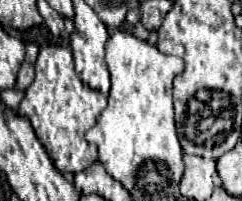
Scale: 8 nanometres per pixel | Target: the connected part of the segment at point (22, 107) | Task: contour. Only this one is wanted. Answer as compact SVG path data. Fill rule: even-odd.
M49 45L41 48L37 56L35 80L25 90L25 98L21 100L17 112L31 120L39 142L49 152L57 170L63 174L77 174L99 160L97 146L85 140L85 132L97 122L97 116L103 112L107 103L105 94L89 88L75 74L70 47Z

